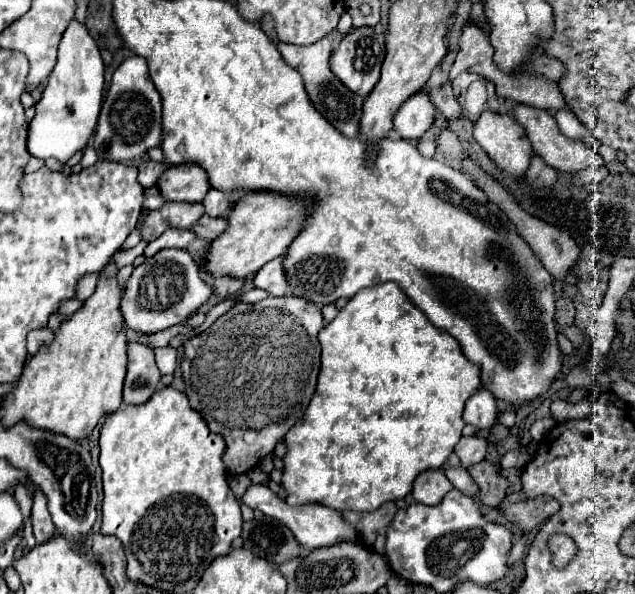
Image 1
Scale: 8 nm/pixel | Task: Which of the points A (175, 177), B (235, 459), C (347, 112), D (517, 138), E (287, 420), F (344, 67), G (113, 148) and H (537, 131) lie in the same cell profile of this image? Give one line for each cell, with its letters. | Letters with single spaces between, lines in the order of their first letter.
A
B E
C
D
F
G
H

